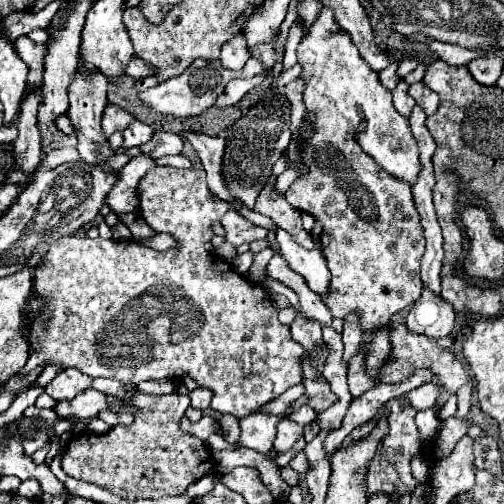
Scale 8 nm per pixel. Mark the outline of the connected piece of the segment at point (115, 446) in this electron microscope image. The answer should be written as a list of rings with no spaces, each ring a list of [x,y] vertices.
[[[136,392],[132,402],[140,406],[140,414],[134,414],[132,426],[114,426],[106,434],[82,432],[68,440],[62,452],[62,470],[68,476],[98,484],[126,500],[158,500],[162,496],[184,494],[188,484],[214,472],[214,458],[206,444],[180,430],[178,422],[190,406],[188,396],[150,396]]]

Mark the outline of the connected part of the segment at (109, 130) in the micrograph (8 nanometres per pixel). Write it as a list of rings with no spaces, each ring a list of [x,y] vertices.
[[[108,104],[106,112],[104,112],[104,118],[102,118],[102,128],[104,128],[104,134],[110,136],[114,132],[122,132],[126,130],[130,124],[134,122],[134,116],[118,106],[112,106]]]

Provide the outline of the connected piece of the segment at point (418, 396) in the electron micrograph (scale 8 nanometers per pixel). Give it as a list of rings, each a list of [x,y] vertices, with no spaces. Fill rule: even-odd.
[[[434,384],[420,386],[420,388],[412,390],[406,398],[408,398],[408,402],[410,402],[416,410],[424,410],[424,408],[436,410],[436,408],[438,408],[438,404],[436,404],[436,400],[438,400],[438,386],[434,386]]]

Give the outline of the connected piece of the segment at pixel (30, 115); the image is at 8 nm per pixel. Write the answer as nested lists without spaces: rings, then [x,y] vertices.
[[[32,90],[20,106],[20,118],[16,122],[18,138],[14,140],[14,158],[16,168],[24,170],[32,180],[32,172],[40,164],[42,148],[40,148],[40,132],[36,128],[36,114],[40,106],[40,90]]]

